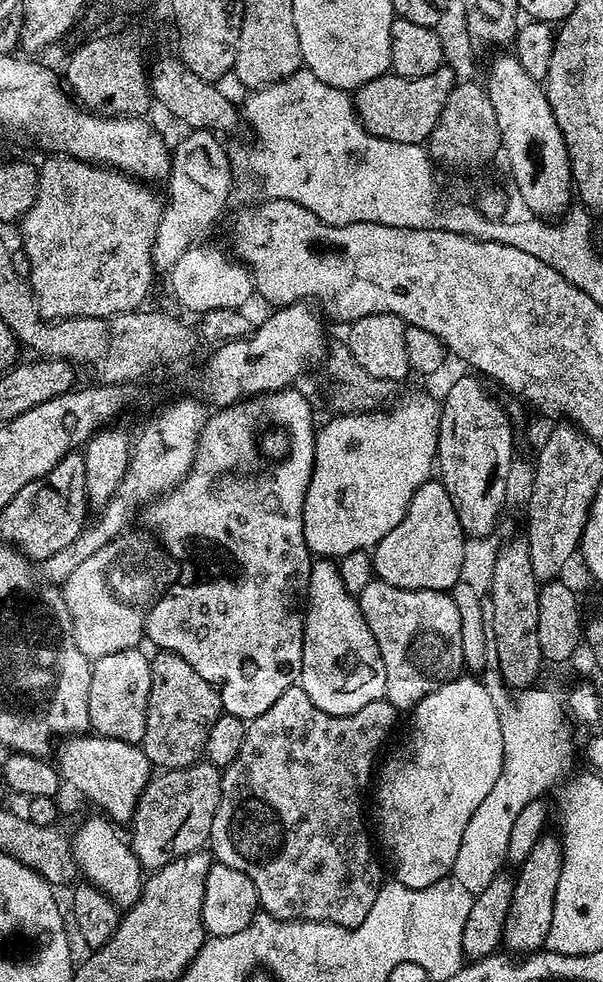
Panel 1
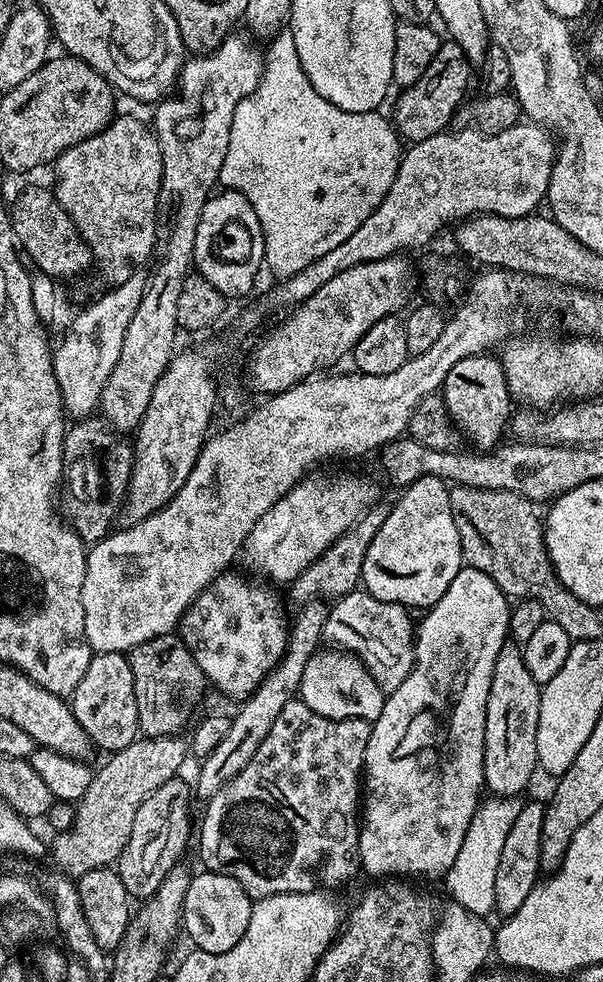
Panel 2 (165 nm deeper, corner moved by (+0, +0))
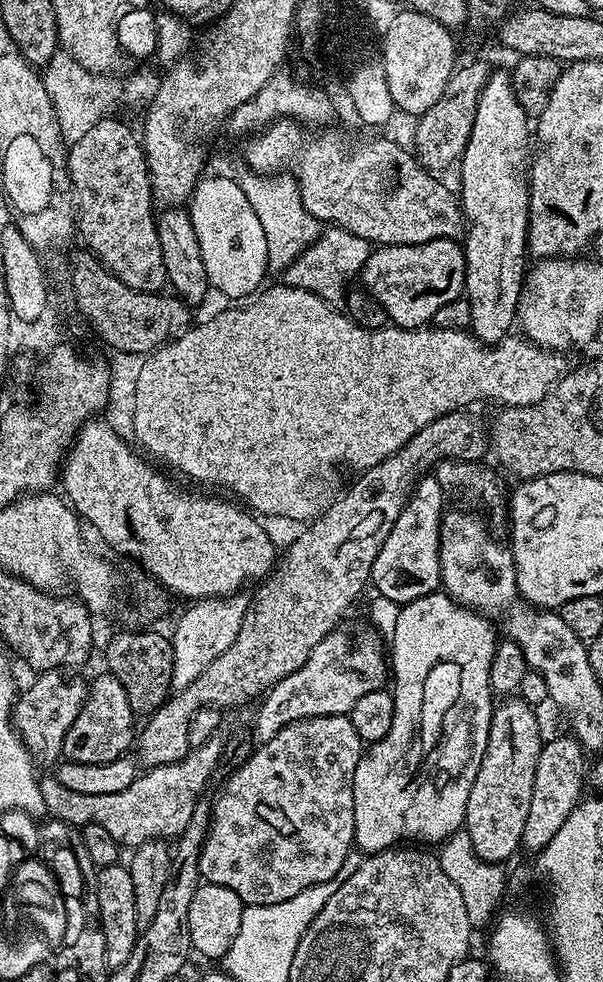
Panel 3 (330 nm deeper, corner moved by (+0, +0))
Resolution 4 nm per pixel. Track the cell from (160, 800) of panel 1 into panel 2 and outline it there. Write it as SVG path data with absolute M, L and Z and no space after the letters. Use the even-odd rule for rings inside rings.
M177 778L166 782L158 790L154 790L154 794L150 794L150 798L146 798L146 802L142 802L142 806L138 806L138 815L134 818L134 830L130 830L130 842L126 842L119 860L114 865L122 878L122 886L126 886L129 897L136 899L137 896L137 901L147 900L154 894L154 890L158 890L158 886L162 886L162 878L166 878L166 874L170 874L170 870L175 864L181 863L183 856L180 855L188 848L188 835L191 832L193 835L192 800L194 801L194 796L189 785L187 788L182 780Z

